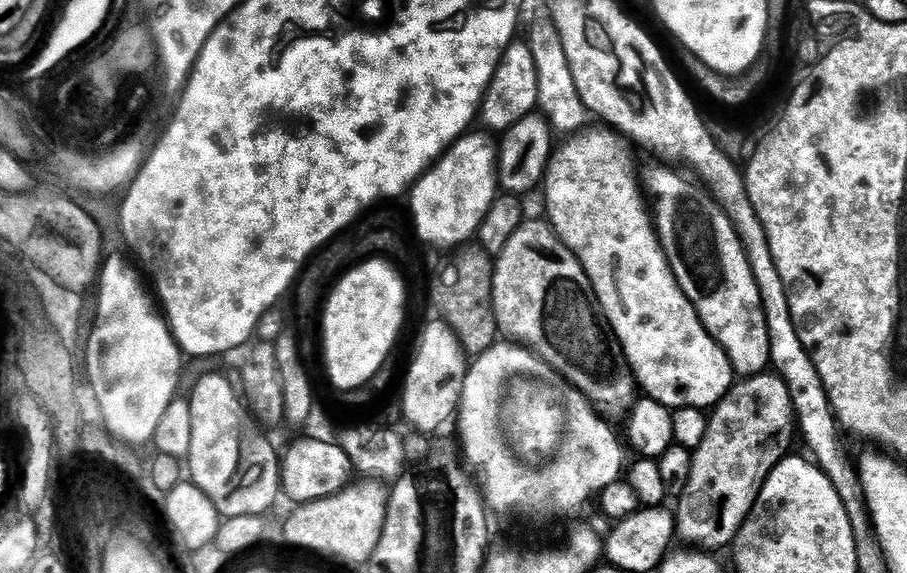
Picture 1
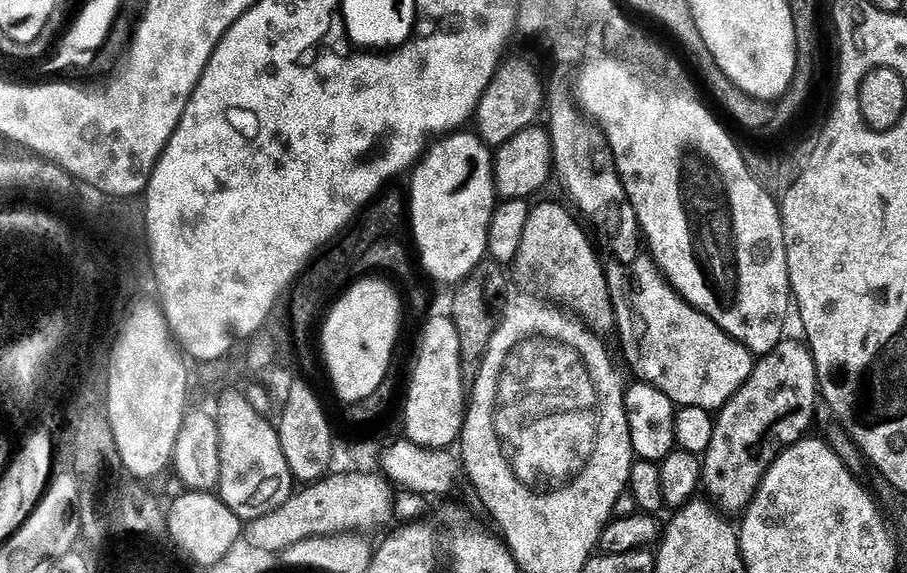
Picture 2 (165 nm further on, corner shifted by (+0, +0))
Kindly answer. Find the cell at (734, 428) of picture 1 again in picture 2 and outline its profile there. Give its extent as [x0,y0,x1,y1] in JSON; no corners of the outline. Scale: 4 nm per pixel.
[702,338,818,513]

